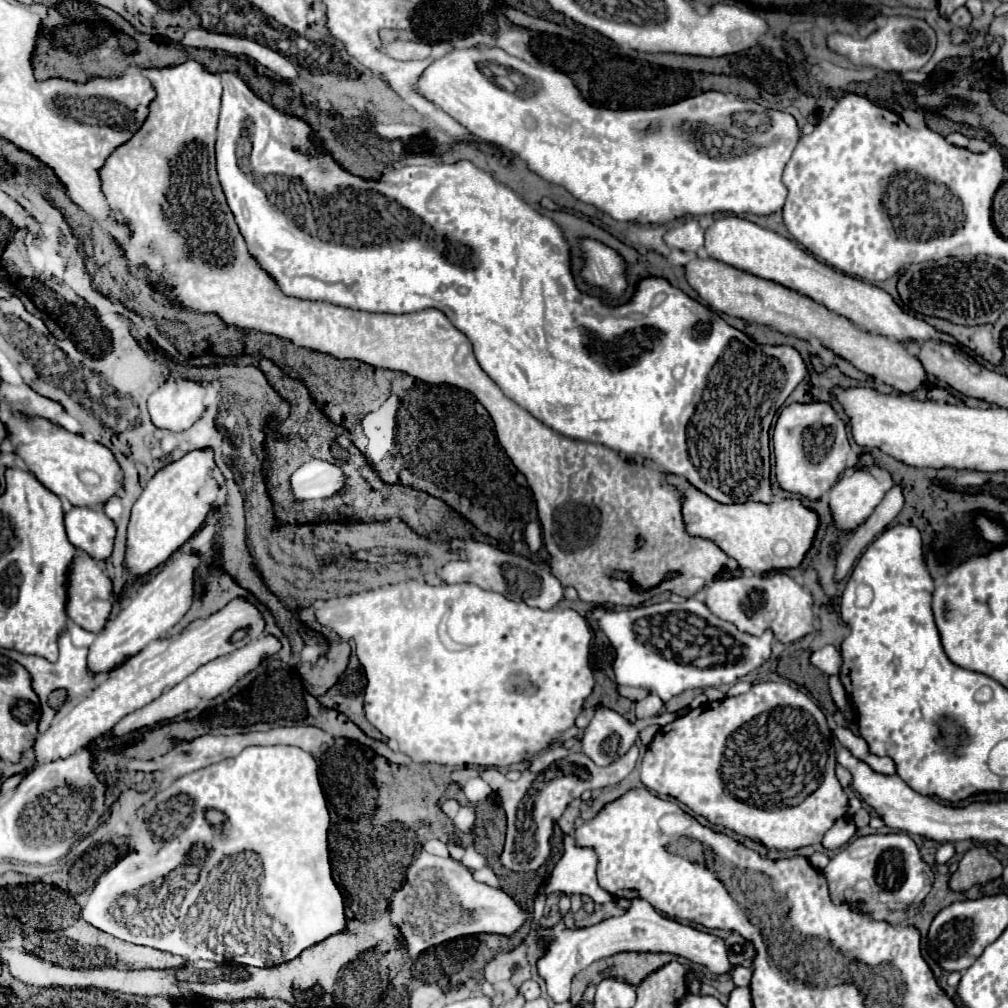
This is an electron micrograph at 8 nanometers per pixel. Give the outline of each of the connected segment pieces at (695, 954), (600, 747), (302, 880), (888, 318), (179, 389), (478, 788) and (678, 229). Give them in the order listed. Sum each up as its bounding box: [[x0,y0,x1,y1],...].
[[539,899,751,1003],[581,707,641,765],[81,745,345,967],[705,217,957,345],[147,379,205,431],[463,777,493,803],[665,219,703,253]]

